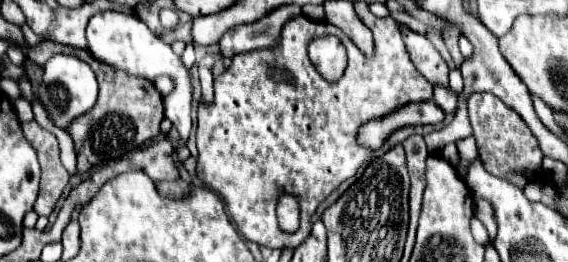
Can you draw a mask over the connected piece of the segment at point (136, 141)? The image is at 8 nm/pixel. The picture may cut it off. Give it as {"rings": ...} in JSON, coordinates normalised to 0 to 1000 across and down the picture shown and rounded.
{"rings":[[[70,160],[67,176],[49,191],[49,229],[85,229],[99,198],[116,198],[116,206],[134,206],[141,229],[155,237],[158,260],[165,267],[173,298],[173,382],[165,412],[137,450],[127,458],[127,473],[116,489],[116,504],[130,534],[134,565],[134,603],[137,603],[137,664],[151,664],[162,634],[183,626],[190,611],[211,603],[215,588],[236,573],[239,557],[254,550],[257,534],[268,534],[282,511],[282,466],[289,450],[289,412],[285,412],[285,366],[275,344],[275,328],[264,305],[225,290],[218,275],[197,267],[190,244],[169,229],[155,191],[127,183],[116,191],[116,176],[99,168],[99,160]]]}

